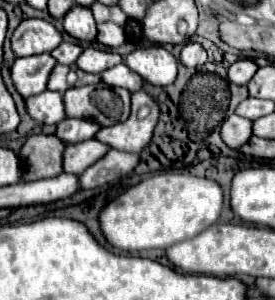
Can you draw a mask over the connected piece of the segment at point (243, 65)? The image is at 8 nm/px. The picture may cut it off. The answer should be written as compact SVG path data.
M237 60L231 68L229 68L229 72L227 72L227 78L233 82L233 84L239 84L239 86L245 86L251 78L253 78L253 74L257 72L257 64L253 62L253 60Z

